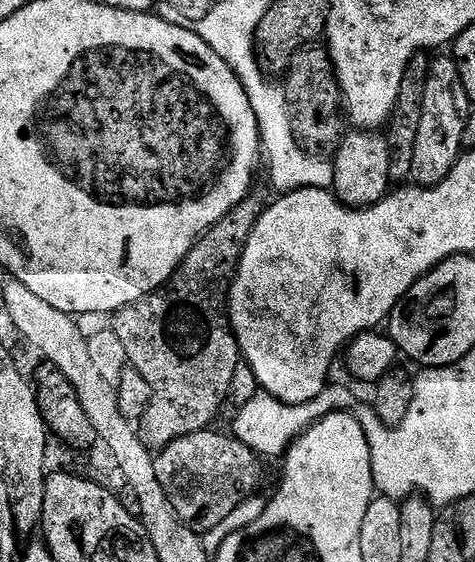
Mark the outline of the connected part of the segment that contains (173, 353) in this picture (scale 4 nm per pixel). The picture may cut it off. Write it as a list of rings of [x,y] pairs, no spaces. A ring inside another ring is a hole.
[[[252,193],[242,199],[231,212],[217,225],[208,229],[203,238],[198,239],[195,248],[187,254],[185,261],[168,283],[158,287],[151,295],[130,303],[120,311],[114,312],[113,329],[125,345],[127,362],[141,377],[151,381],[153,397],[149,409],[145,409],[142,419],[137,424],[139,438],[148,449],[162,449],[174,439],[185,437],[189,433],[206,431],[219,415],[223,402],[227,403],[233,385],[233,375],[241,360],[235,334],[231,331],[231,320],[226,312],[227,300],[231,290],[231,281],[239,267],[239,258],[243,252],[255,222],[265,210],[265,203]]]

